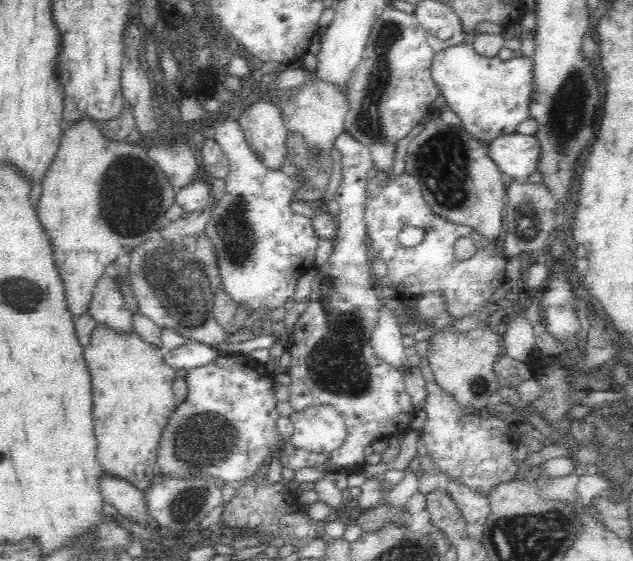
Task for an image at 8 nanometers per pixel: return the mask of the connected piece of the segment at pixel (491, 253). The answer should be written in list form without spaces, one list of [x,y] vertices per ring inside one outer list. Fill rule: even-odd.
[[[410,173],[390,176],[383,184],[371,175],[367,182],[364,216],[371,256],[380,258],[387,265],[386,275],[394,284],[394,290],[406,298],[419,299],[424,294],[442,289],[447,312],[457,320],[476,313],[505,283],[508,256],[496,256],[496,238],[492,240],[471,226],[454,224],[436,214],[427,205],[418,181]],[[404,226],[421,227],[424,230],[422,241],[413,247],[400,244],[398,234]],[[462,236],[472,238],[477,248],[475,255],[465,261],[457,260],[454,253],[455,242]]]

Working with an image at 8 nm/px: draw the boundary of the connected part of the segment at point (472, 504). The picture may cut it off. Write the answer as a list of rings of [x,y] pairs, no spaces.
[[[451,480],[447,489],[452,494],[452,499],[456,502],[456,507],[464,516],[467,523],[467,534],[470,538],[480,541],[484,538],[484,526],[488,522],[490,512],[490,501],[484,496],[480,496]]]

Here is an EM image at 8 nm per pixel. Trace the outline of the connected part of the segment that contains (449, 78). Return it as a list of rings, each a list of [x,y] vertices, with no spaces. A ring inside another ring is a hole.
[[[458,44],[435,54],[431,72],[440,94],[459,116],[466,132],[490,144],[498,136],[514,133],[518,124],[531,116],[535,68],[533,56],[502,61],[481,56],[473,44]]]

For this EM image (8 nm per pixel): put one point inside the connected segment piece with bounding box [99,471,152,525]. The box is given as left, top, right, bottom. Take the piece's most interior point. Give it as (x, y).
(129, 501)

